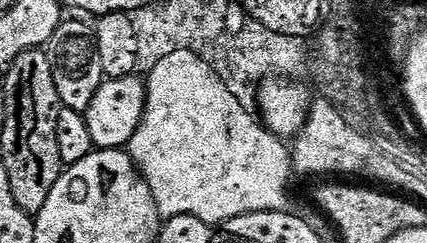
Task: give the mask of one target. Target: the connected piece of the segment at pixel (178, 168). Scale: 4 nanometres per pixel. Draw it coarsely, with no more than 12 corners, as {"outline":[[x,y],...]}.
{"outline":[[198,51],[127,145],[162,219],[287,207],[288,145]]}

